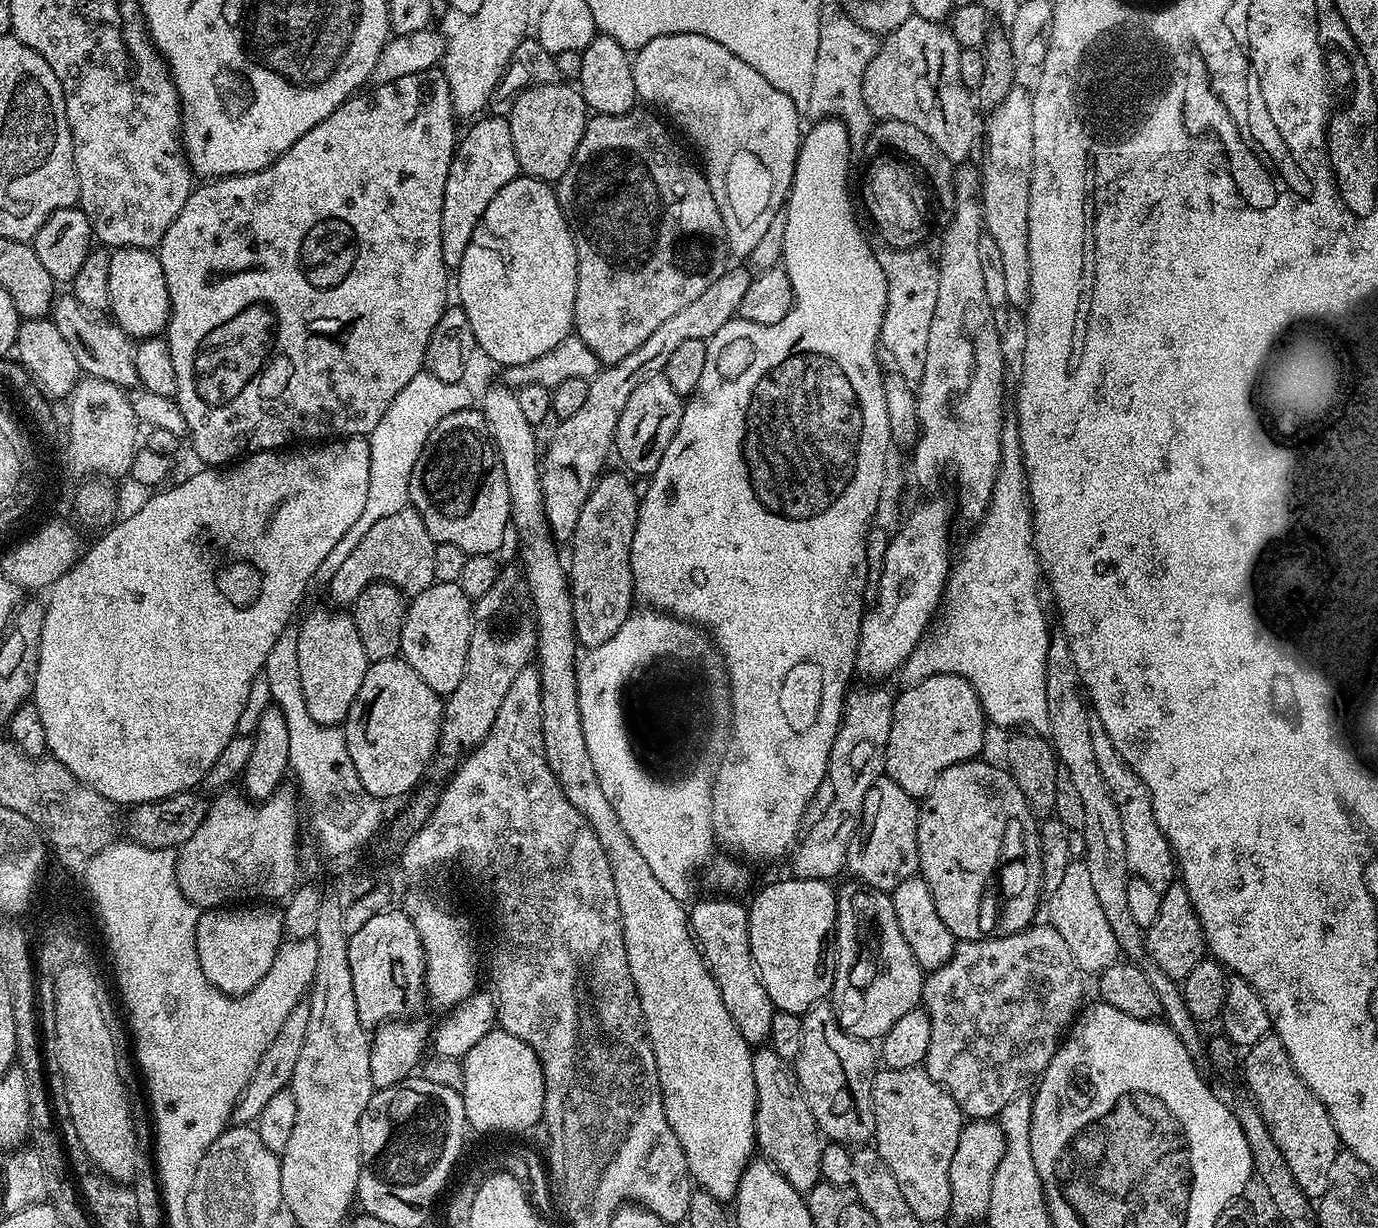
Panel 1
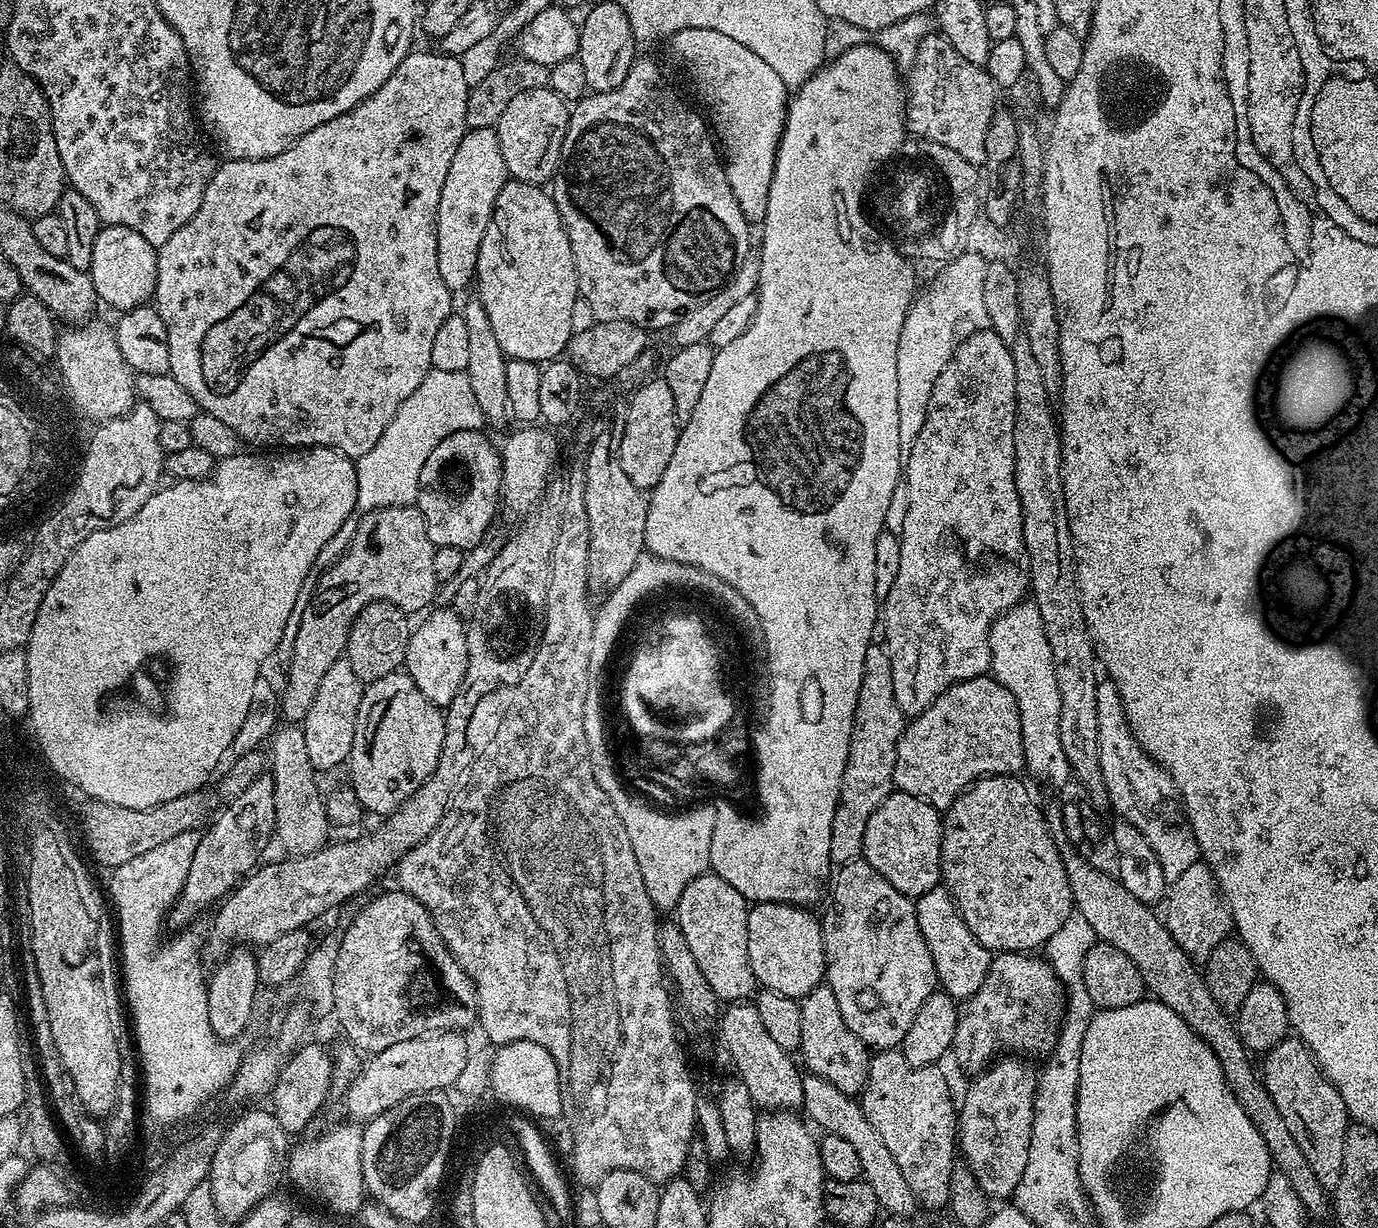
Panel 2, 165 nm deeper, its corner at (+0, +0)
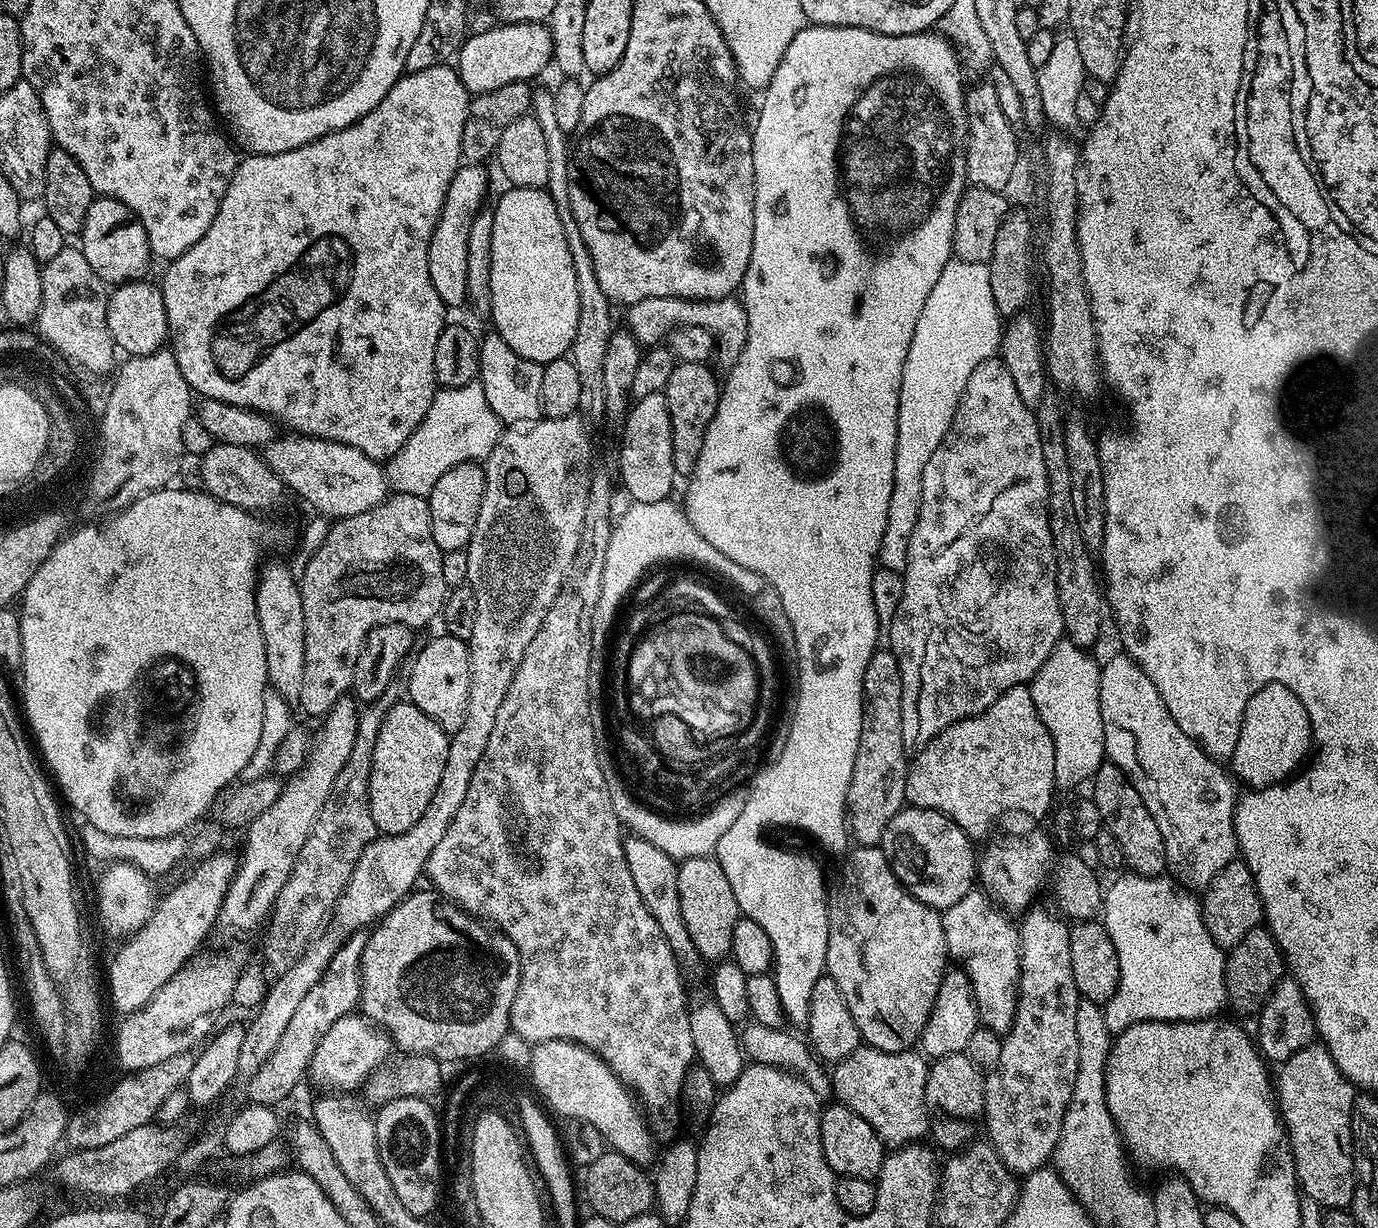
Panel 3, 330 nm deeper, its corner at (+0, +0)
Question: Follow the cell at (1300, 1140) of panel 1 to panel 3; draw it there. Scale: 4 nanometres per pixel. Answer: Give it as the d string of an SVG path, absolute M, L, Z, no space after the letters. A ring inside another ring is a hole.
M1319 1043L1307 1044L1298 1054L1279 1065L1280 1077L1274 1080L1274 1095L1278 1115L1284 1125L1288 1143L1292 1146L1292 1160L1296 1164L1298 1187L1307 1199L1320 1205L1321 1209L1347 1209L1356 1193L1356 1157L1352 1150L1352 1104L1357 1089L1344 1077L1327 1048Z

